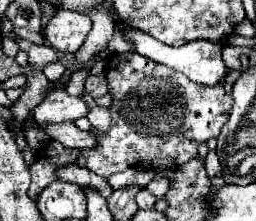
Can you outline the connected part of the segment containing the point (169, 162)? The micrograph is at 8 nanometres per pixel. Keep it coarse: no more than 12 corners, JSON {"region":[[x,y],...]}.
{"region":[[135,51],[109,61],[111,127],[77,165],[109,177],[197,157],[229,119],[207,87]]}

